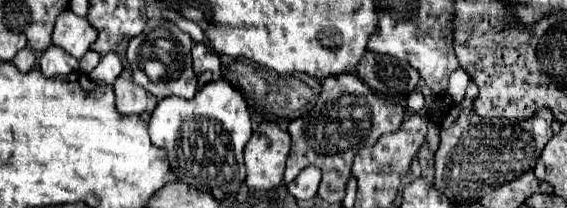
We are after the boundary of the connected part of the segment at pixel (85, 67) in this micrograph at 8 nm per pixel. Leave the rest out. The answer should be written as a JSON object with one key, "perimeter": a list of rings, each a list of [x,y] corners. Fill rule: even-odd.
{"perimeter":[[[88,51],[88,53],[80,59],[80,69],[82,69],[84,73],[90,73],[90,71],[98,65],[98,61],[100,61],[100,55],[94,53],[94,51]]]}

